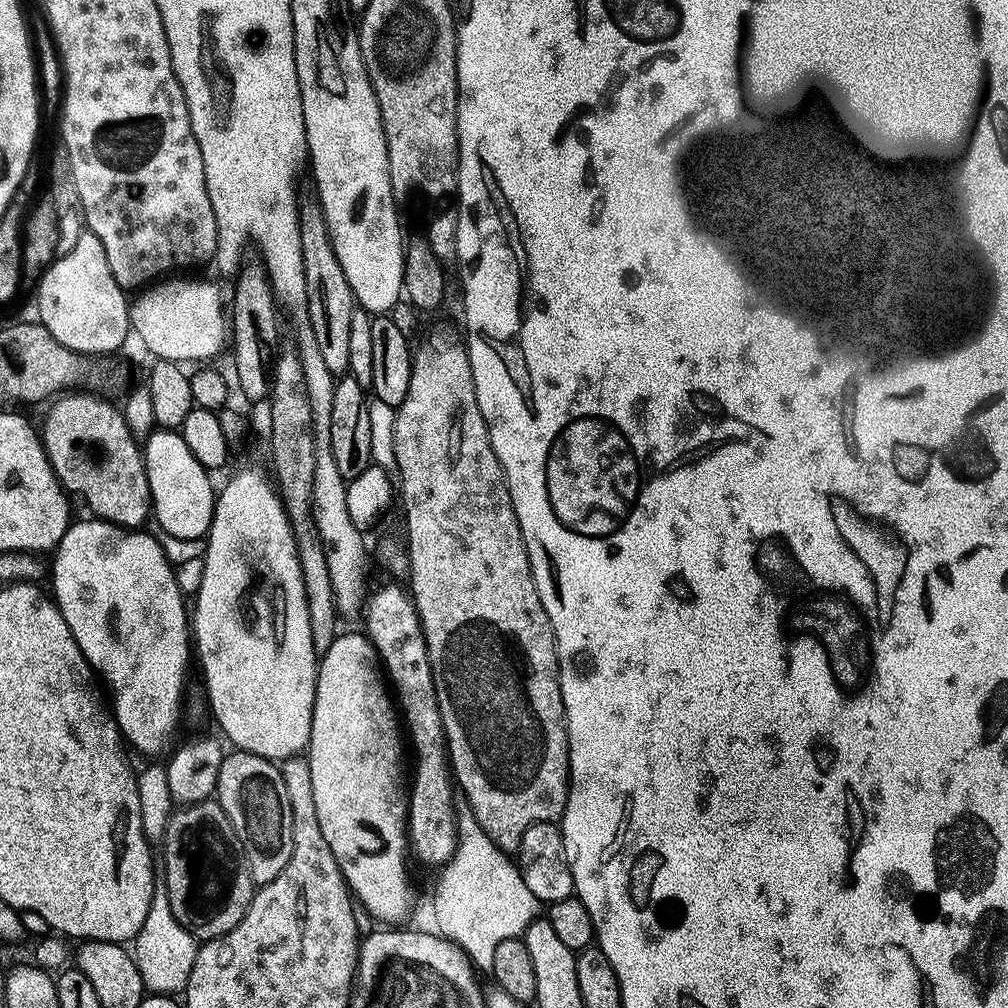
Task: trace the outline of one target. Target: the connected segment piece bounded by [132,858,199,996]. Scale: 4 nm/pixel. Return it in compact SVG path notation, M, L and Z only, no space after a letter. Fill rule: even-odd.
M153 859L152 866L154 870L153 898L146 920L133 941L132 953L139 973L142 974L145 989L154 994L172 996L183 993L187 986L199 945L196 937L186 931L174 918L173 911L170 909L164 860Z

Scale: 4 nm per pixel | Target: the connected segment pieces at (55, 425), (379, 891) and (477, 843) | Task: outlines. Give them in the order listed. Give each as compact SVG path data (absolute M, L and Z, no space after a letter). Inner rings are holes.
M72 390L53 399L52 409L44 420L44 428L42 424L44 449L48 461L52 463L54 474L60 479L61 488L73 497L81 496L88 503L88 508L92 511L89 513L93 517L109 520L120 528L140 530L147 525L144 523L150 520L152 512L152 495L144 465L144 454L141 445L126 426L123 411L117 405L115 408L112 402L111 399L87 390Z
M363 631L346 632L337 635L330 650L319 657L316 669L316 705L312 707L312 729L306 749L314 785L314 810L318 810L318 826L322 826L326 843L334 850L344 881L359 907L364 907L374 919L381 920L384 923L381 925L400 926L412 912L412 884L408 881L410 788L406 783L406 772L404 776L406 740L375 645Z
M467 810L461 811L458 816L456 853L447 864L443 865L440 874L441 876L436 880L436 897L432 900L432 912L436 915L435 927L439 935L457 944L477 969L491 969L494 950L497 949L498 944L523 937L532 921L537 918L542 904L536 900L523 881L517 861L493 842L490 834L486 834L486 830L478 826L474 814Z

